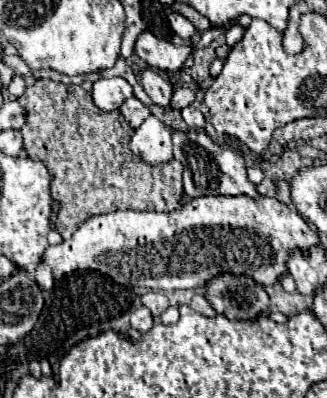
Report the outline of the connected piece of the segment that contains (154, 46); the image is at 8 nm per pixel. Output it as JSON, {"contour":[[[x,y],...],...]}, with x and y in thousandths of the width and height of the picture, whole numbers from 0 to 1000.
{"contour":[[[440,75],[410,111],[410,131],[471,176],[544,181],[563,151],[593,131],[587,116],[532,116],[526,106],[477,95],[465,80]]]}

